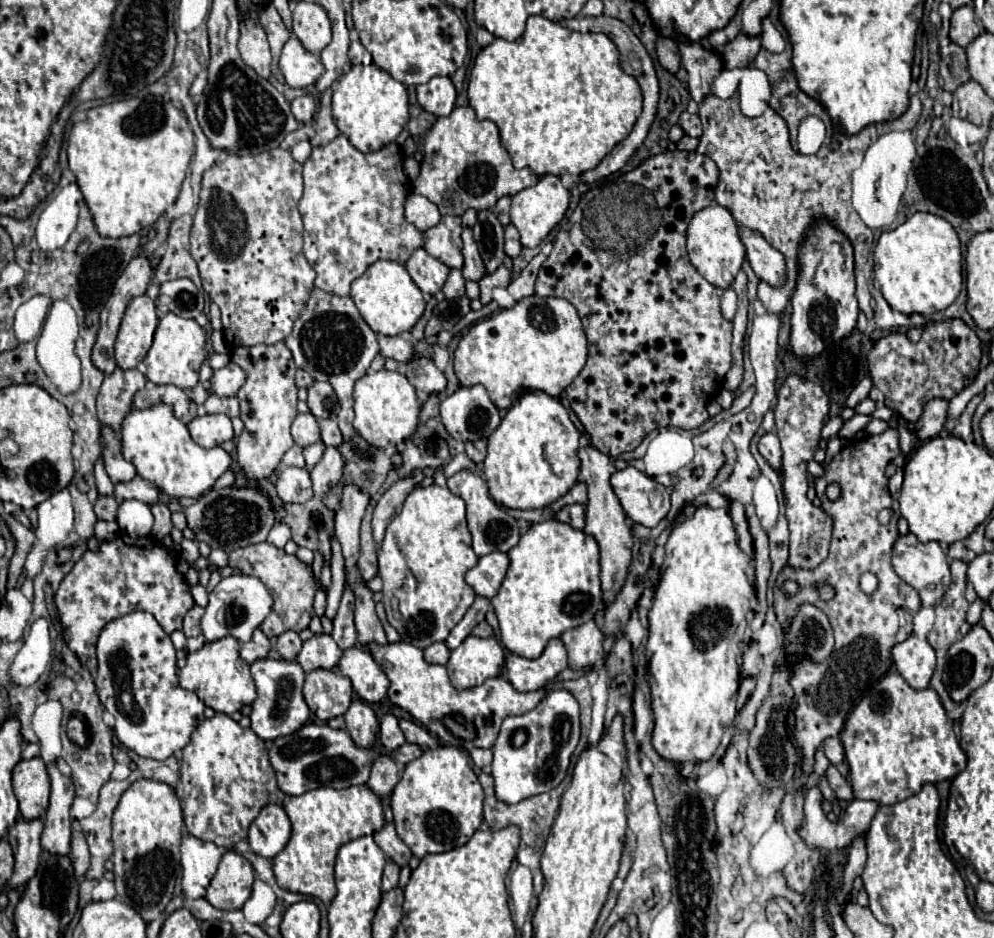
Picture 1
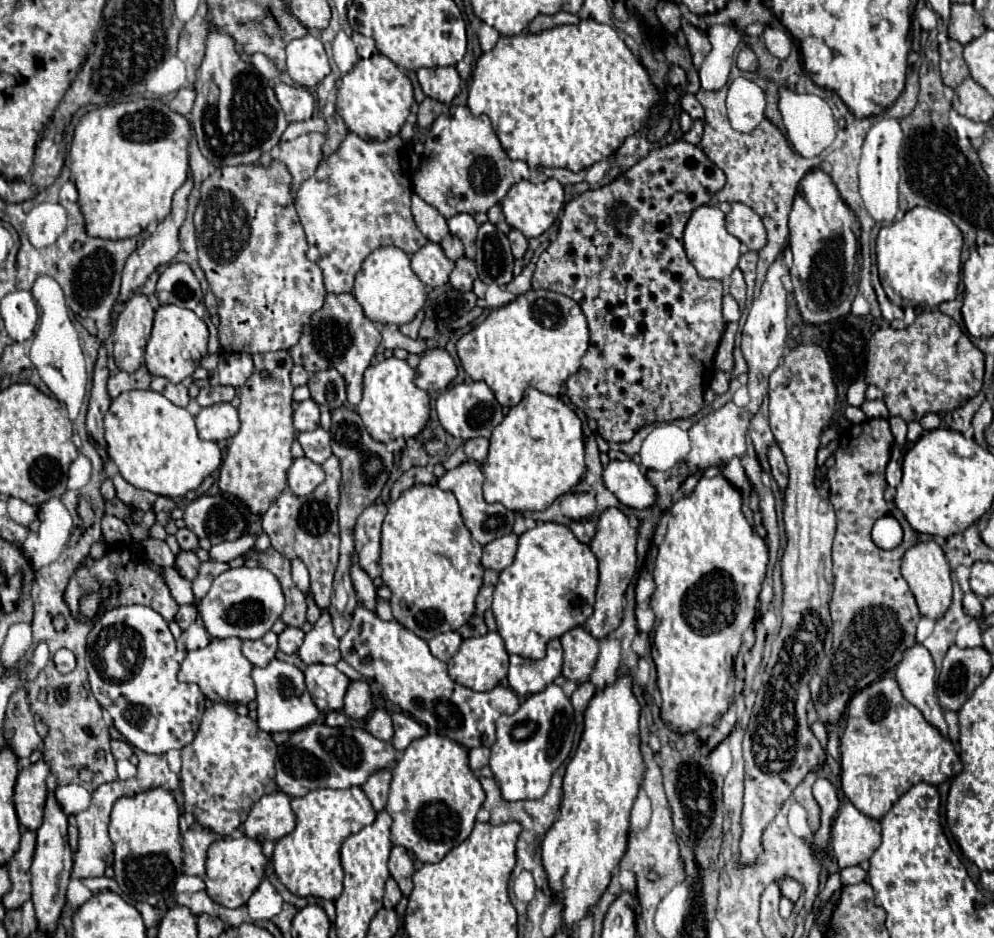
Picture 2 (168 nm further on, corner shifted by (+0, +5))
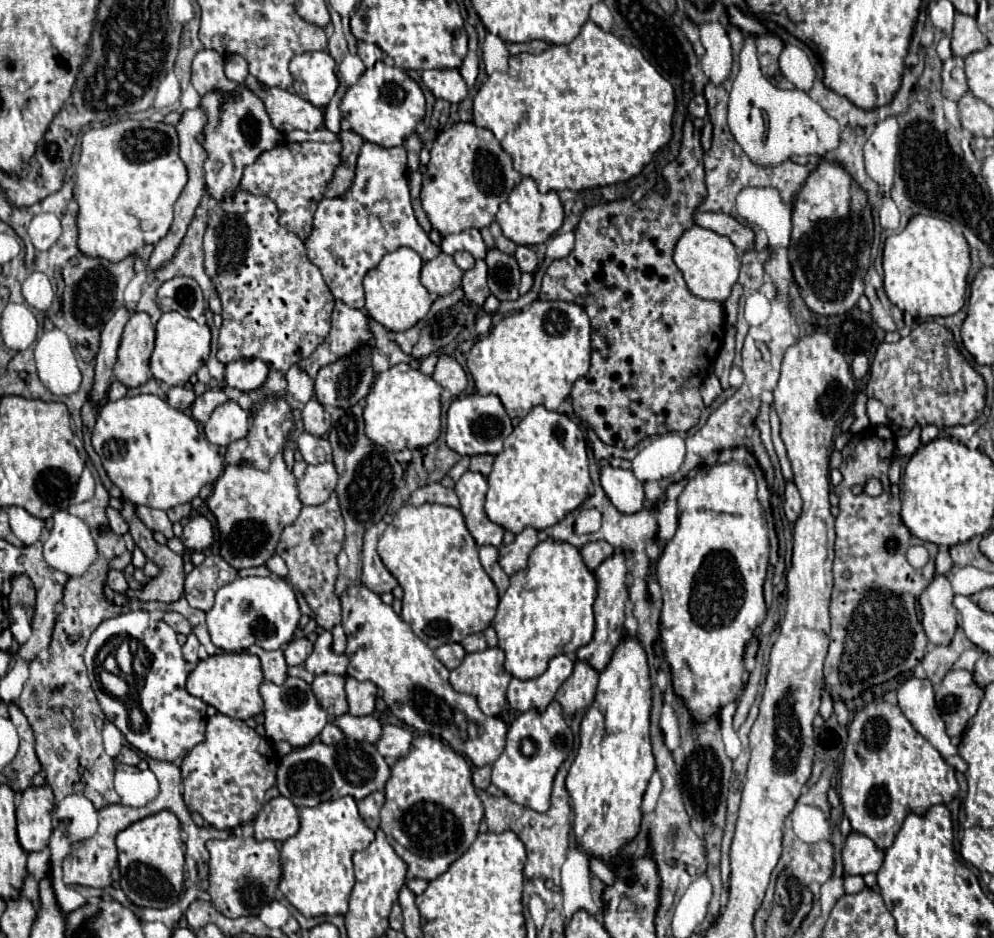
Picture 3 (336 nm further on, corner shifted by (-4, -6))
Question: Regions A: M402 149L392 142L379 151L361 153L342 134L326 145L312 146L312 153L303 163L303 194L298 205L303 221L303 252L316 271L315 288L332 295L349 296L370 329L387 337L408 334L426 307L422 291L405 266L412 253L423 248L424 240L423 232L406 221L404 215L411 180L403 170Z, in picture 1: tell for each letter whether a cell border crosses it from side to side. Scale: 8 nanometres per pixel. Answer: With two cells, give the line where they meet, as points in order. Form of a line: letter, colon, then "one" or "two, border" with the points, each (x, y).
A: two, border (404, 264), (395, 260), (376, 260), (351, 283), (349, 295)

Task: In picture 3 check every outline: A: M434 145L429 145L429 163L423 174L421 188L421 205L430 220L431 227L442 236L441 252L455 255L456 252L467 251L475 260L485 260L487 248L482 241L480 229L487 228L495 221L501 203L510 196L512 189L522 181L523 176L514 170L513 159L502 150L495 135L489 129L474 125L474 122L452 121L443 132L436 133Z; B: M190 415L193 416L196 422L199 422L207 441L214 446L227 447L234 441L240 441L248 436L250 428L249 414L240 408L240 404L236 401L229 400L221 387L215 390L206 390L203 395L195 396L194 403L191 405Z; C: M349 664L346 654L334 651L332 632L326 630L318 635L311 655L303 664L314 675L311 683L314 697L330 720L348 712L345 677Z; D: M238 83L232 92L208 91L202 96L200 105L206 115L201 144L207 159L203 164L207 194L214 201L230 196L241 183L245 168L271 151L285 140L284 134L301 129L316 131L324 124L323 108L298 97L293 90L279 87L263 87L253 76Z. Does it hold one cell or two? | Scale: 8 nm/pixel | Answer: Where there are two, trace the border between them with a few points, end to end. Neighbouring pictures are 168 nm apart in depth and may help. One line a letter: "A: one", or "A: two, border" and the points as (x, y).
A: two, border (479, 230), (475, 227), (469, 227), (443, 236)
B: two, border (229, 401), (219, 405), (202, 425)
C: two, border (314, 676), (322, 672), (332, 672), (344, 677)
D: two, border (243, 83), (264, 103), (265, 110), (269, 114), (272, 124), (283, 134)

